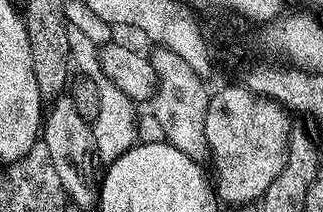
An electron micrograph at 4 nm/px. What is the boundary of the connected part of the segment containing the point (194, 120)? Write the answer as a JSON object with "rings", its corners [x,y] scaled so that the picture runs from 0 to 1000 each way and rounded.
{"rings":[[[502,226],[474,241],[467,288],[486,344],[486,401],[498,420],[467,467],[467,533],[505,604],[511,665],[554,698],[554,717],[567,717],[591,755],[632,769],[650,741],[650,712],[641,642],[632,637],[635,519],[644,509],[647,462],[610,410],[625,401],[628,373],[542,245]]]}

